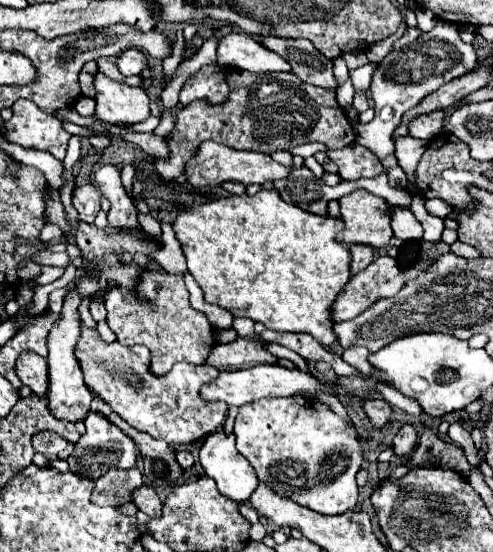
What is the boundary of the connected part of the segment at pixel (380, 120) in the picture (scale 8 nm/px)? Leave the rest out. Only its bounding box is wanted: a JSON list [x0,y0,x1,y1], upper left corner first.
[355,21,477,189]

